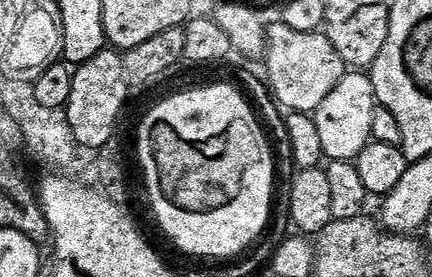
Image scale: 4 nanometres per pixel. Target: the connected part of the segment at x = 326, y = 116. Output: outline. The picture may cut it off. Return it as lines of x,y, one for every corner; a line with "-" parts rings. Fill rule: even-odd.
363,72
344,74
343,79
337,84
337,88
333,88
333,92
329,92
329,96
322,101
315,114
321,146
326,159
330,161
354,161
355,157
366,148
367,143
372,141
371,129
375,126
375,106
377,110
377,99
370,77

